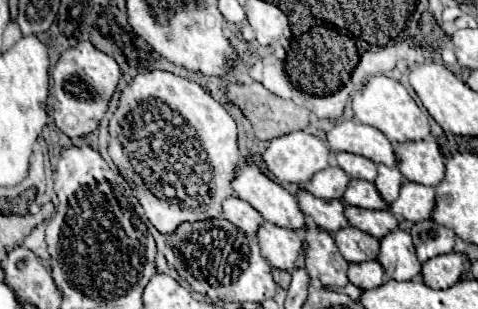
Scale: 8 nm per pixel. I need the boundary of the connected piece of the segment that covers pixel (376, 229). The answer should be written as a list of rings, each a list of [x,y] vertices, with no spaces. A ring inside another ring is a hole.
[[[345,206],[345,216],[351,226],[375,236],[377,240],[387,236],[387,232],[399,228],[399,220],[391,210],[365,210],[355,206]]]

